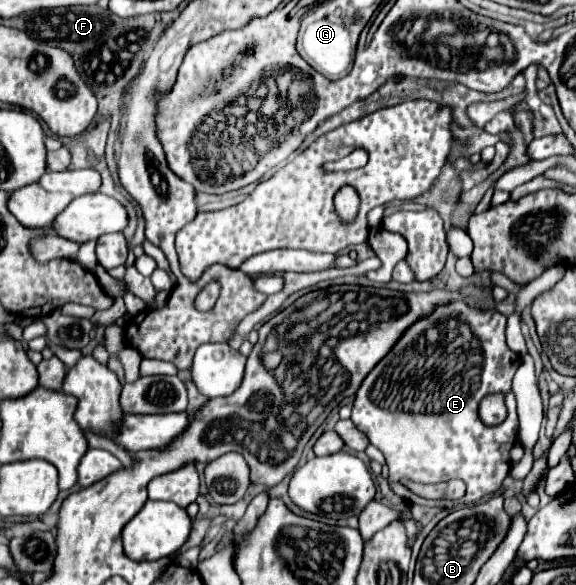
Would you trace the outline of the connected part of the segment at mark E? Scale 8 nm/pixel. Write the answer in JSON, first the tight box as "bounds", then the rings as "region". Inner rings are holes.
{"bounds":[350,302,520,508],"region":[[[464,302],[448,304],[412,324],[358,388],[350,420],[384,454],[390,490],[410,504],[438,508],[472,504],[496,492],[508,476],[510,450],[518,434],[516,398],[510,386],[520,366],[520,356],[506,346],[504,328],[506,316],[496,310],[478,310]],[[460,324],[464,326],[460,330],[462,342],[448,340],[448,334]],[[494,392],[506,394],[508,418],[500,426],[488,428],[478,416],[478,402]],[[402,478],[422,484],[460,478],[466,482],[466,494],[460,500],[426,500],[404,488],[400,484]]]}

